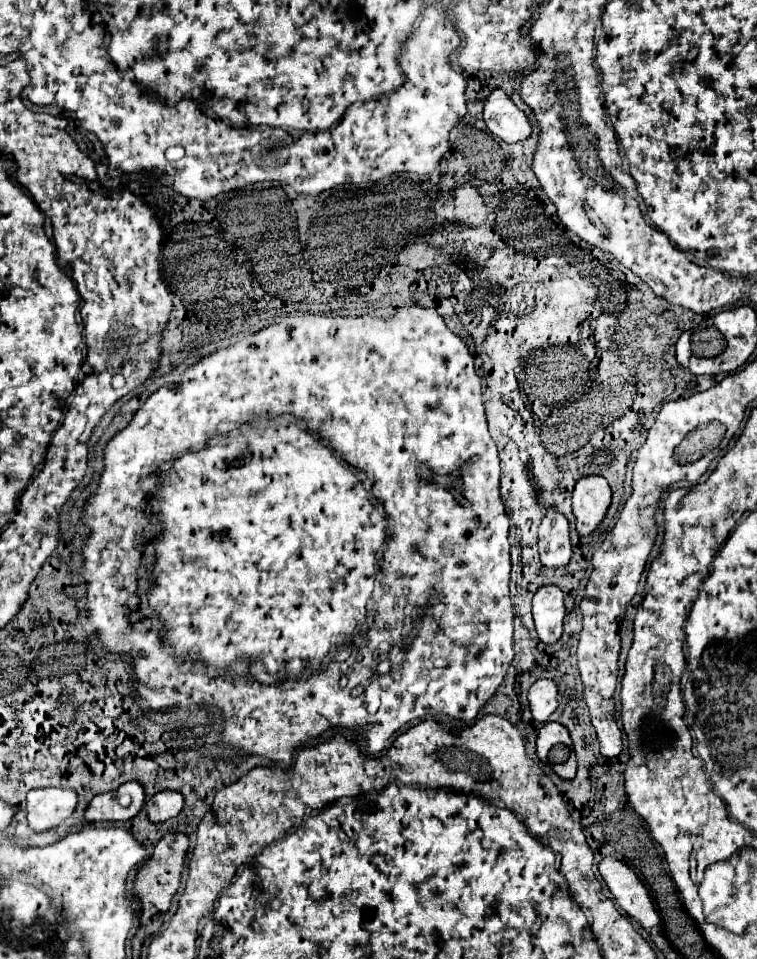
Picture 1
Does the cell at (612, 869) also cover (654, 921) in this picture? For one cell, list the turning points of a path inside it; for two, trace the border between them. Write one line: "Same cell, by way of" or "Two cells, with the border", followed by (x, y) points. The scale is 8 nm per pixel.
Same cell, by way of (644, 909)

